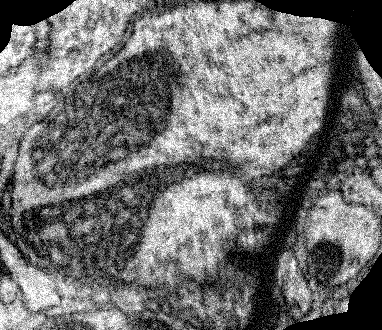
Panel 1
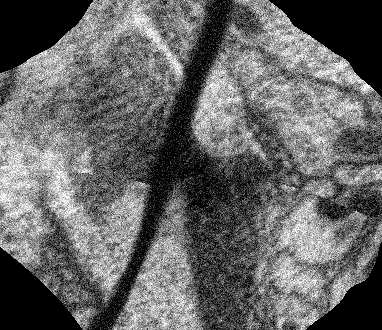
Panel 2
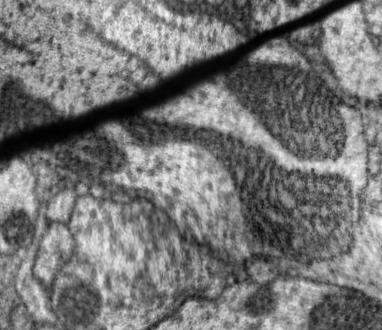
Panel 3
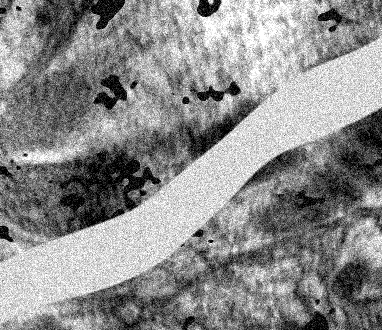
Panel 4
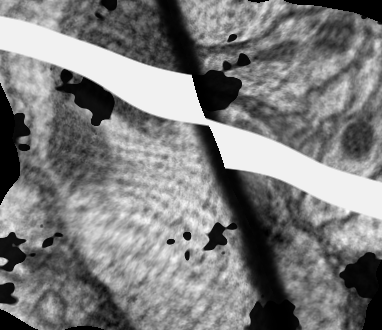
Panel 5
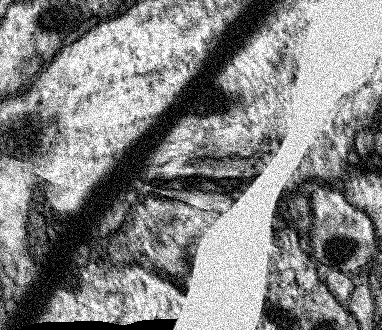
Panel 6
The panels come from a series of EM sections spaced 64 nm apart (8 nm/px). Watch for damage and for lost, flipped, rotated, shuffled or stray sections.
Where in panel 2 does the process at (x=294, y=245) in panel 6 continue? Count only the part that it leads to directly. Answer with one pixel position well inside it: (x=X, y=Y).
(x=349, y=175)

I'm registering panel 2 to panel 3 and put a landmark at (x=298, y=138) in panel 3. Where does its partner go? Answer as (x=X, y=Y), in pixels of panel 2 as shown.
(x=158, y=77)

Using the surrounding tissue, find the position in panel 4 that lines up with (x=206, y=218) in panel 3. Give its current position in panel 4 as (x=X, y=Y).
(x=176, y=269)

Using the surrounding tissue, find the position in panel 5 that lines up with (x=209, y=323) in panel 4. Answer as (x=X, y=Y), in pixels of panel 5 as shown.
(x=218, y=49)

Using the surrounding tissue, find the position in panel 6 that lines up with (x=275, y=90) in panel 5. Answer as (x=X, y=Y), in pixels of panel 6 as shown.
(x=292, y=266)

